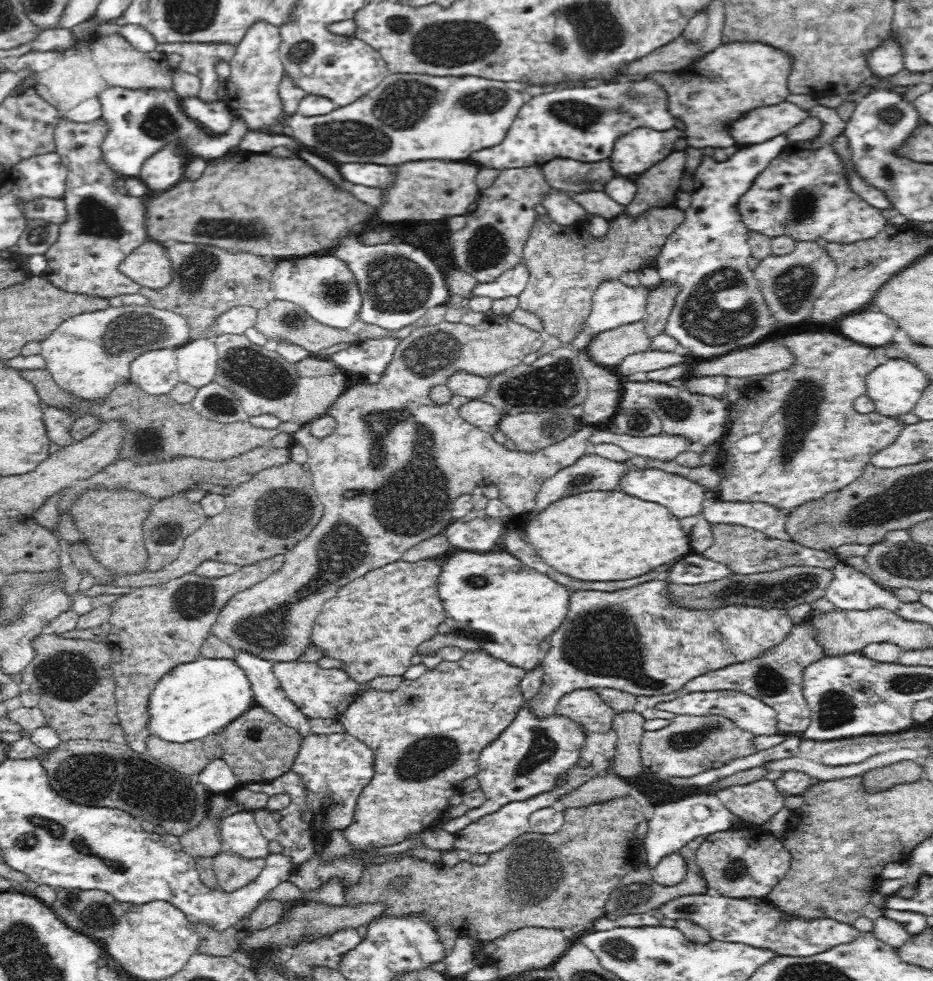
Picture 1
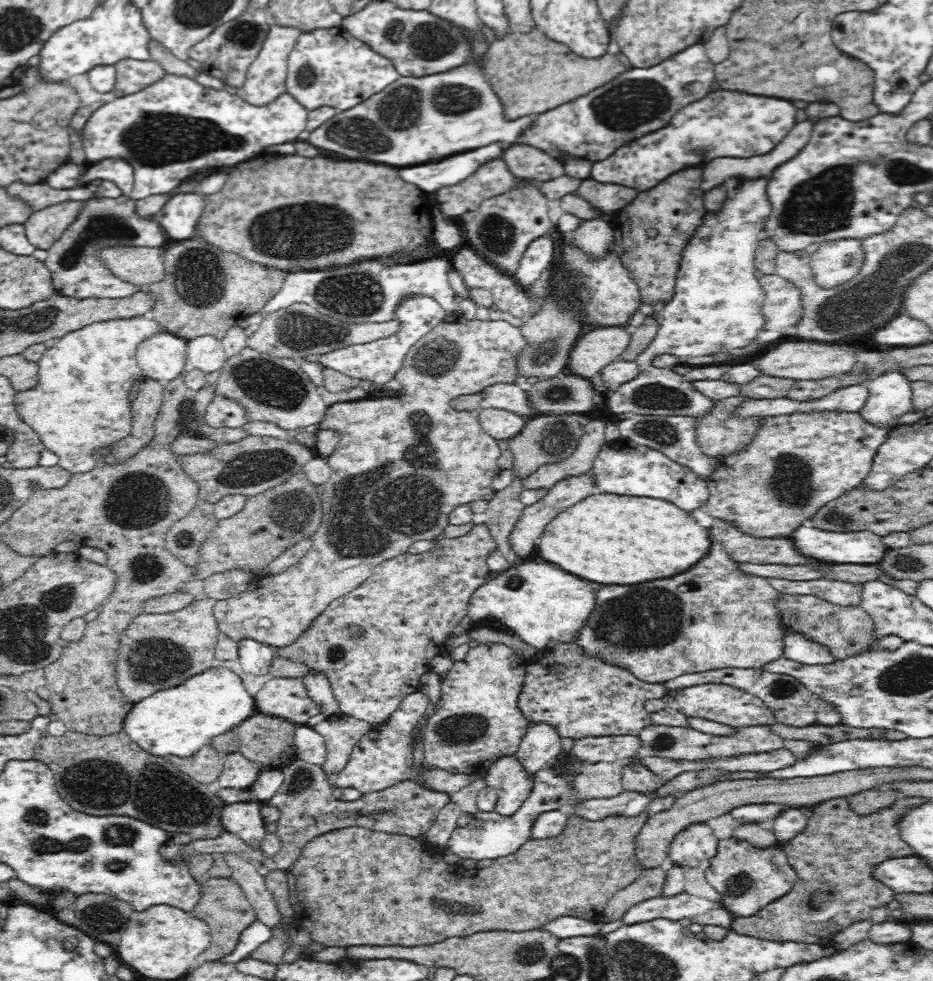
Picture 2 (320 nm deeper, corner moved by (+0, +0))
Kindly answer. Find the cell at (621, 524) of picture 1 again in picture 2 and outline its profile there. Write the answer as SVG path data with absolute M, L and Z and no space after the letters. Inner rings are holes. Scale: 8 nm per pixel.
M598 493L590 495L584 502L574 504L552 519L537 540L537 558L548 560L572 572L580 578L600 582L600 584L638 584L654 578L668 578L680 568L688 568L702 554L706 554L710 542L707 528L698 526L698 522L678 506L656 500L656 498L640 498L640 496L618 496L617 494Z

